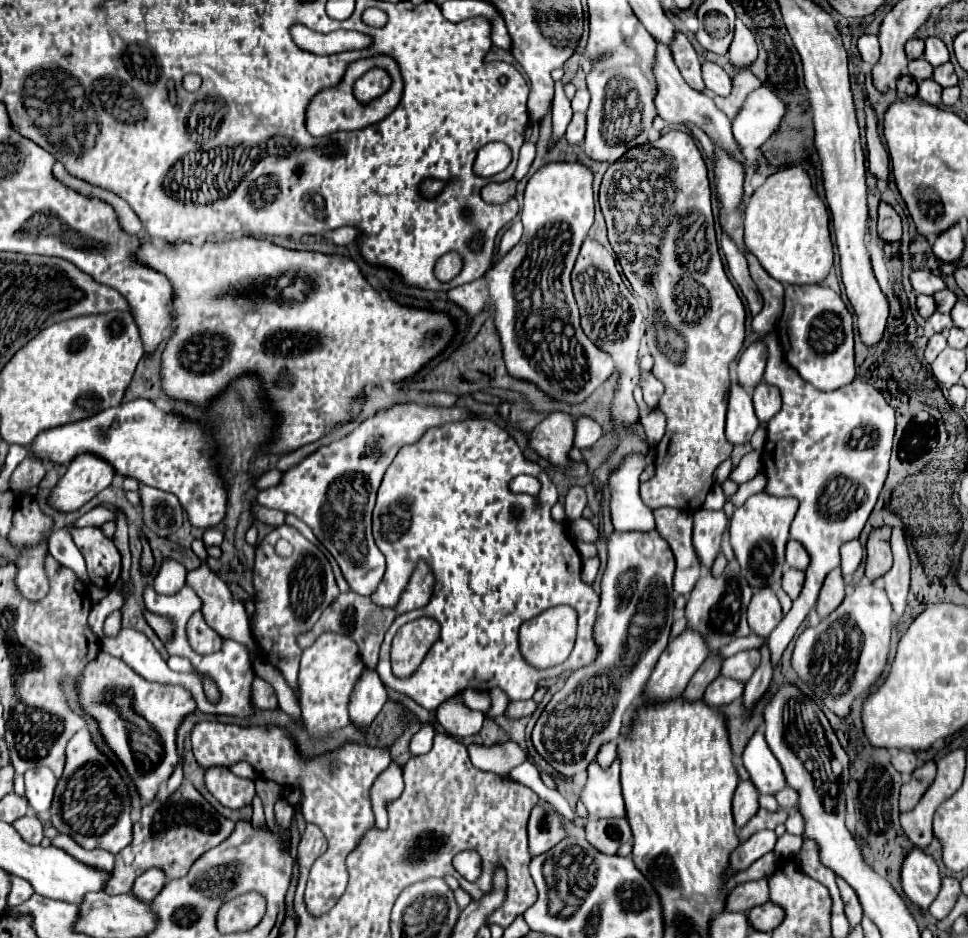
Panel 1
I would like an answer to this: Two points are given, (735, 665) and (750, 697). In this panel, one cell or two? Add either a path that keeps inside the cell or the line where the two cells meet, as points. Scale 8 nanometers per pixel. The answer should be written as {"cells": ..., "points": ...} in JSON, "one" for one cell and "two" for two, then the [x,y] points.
{"cells":"two","points":[[744,684],[748,682],[748,680],[750,680],[750,676],[752,676],[754,670],[757,670],[758,666],[760,665],[761,654],[759,649]]}

